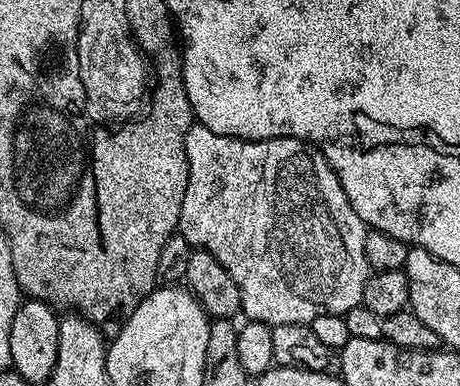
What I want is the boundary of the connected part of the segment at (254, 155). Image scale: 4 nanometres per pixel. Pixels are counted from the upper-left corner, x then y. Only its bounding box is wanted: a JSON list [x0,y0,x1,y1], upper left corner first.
[178,124,369,326]

